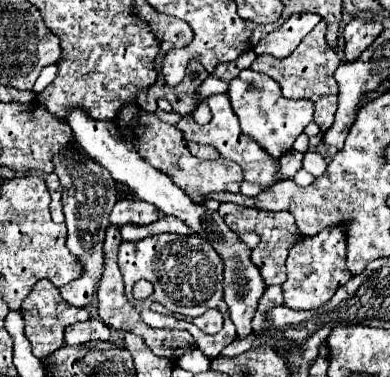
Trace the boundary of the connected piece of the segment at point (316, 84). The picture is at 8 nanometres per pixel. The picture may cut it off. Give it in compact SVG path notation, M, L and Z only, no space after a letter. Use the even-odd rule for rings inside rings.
M324 20L298 44L298 48L284 60L272 58L272 56L256 56L256 60L252 62L252 70L262 72L270 78L274 78L278 82L278 86L282 88L282 94L286 98L308 98L314 102L314 122L320 126L322 132L326 132L332 122L334 122L334 114L336 114L336 106L338 106L338 84L334 80L334 72L340 64L338 54L326 44L324 40Z

